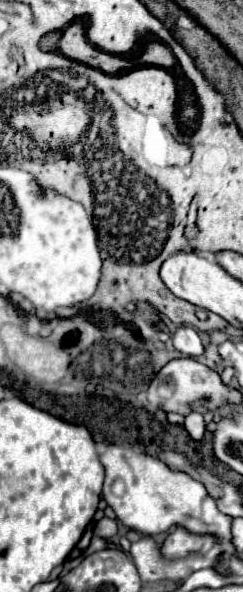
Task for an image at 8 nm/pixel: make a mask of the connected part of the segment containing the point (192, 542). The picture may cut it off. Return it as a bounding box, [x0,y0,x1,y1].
[162,527,216,559]

